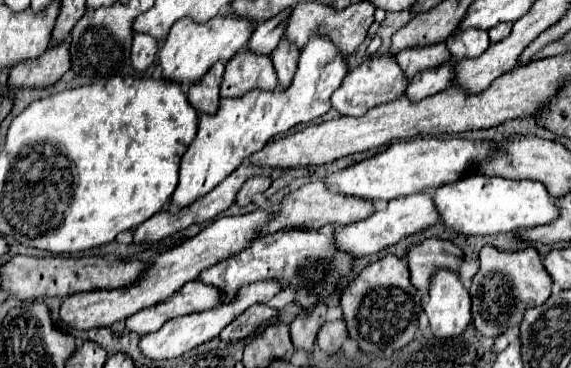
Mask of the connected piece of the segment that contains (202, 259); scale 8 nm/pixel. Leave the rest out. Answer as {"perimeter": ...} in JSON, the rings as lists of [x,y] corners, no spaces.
{"perimeter":[[[259,209],[241,217],[221,217],[207,225],[203,231],[199,231],[195,237],[185,239],[183,243],[167,249],[165,253],[159,253],[153,257],[153,265],[149,271],[131,287],[111,289],[111,291],[87,291],[87,293],[75,293],[71,297],[65,297],[59,309],[59,317],[63,323],[75,327],[75,329],[95,329],[95,327],[111,327],[113,323],[127,319],[129,315],[151,307],[155,303],[165,301],[169,295],[179,291],[187,281],[193,281],[199,277],[201,269],[207,269],[209,265],[215,265],[217,261],[225,261],[229,253],[241,253],[249,241],[255,241],[261,237],[261,231],[269,221],[277,215],[275,209]]]}

